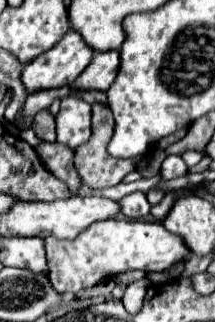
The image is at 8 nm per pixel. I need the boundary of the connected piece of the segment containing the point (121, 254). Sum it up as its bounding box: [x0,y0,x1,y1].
[45,218,189,294]

